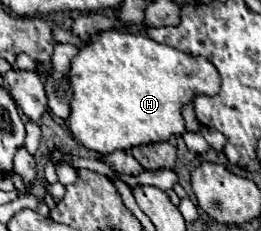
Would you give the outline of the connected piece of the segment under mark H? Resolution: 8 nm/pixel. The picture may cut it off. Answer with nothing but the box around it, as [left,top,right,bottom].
[68,30,220,154]

